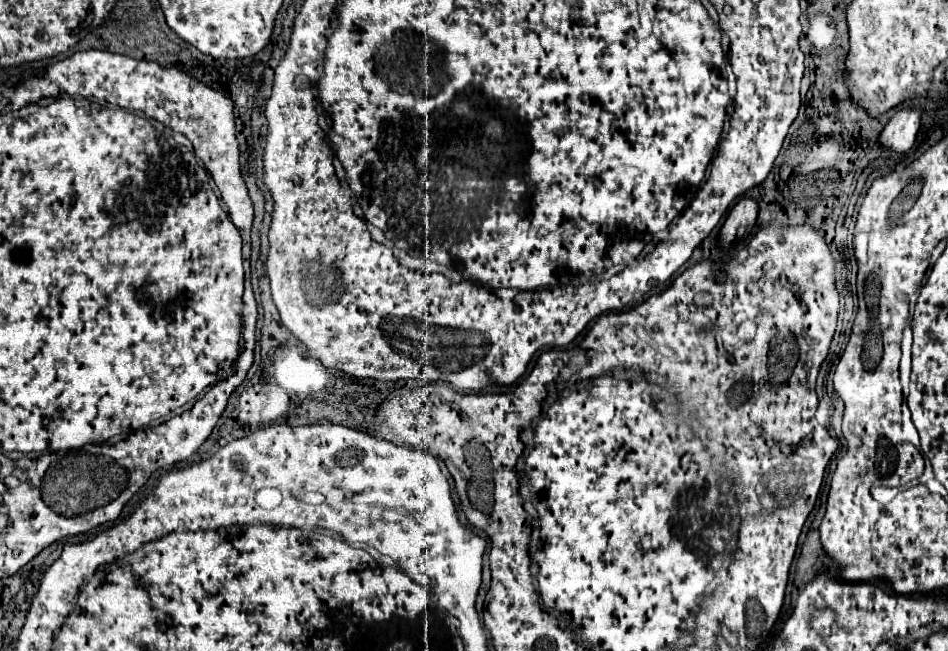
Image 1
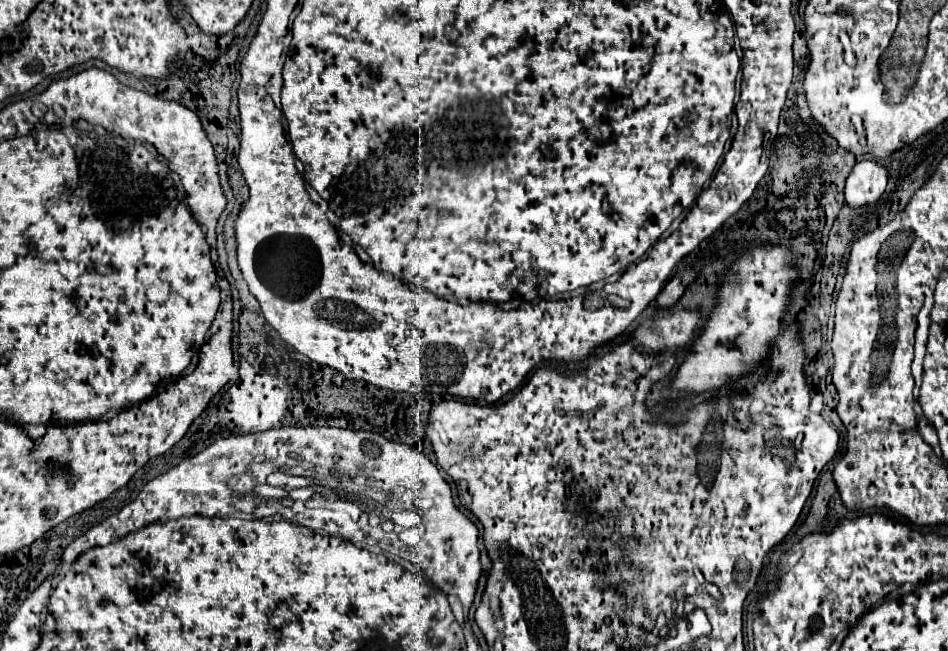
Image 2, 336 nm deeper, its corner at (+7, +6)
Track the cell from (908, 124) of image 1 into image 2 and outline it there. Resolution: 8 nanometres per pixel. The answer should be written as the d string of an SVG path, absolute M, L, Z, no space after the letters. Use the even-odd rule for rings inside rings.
M859 161L845 185L845 203L851 209L875 205L887 185L887 169L877 161Z

